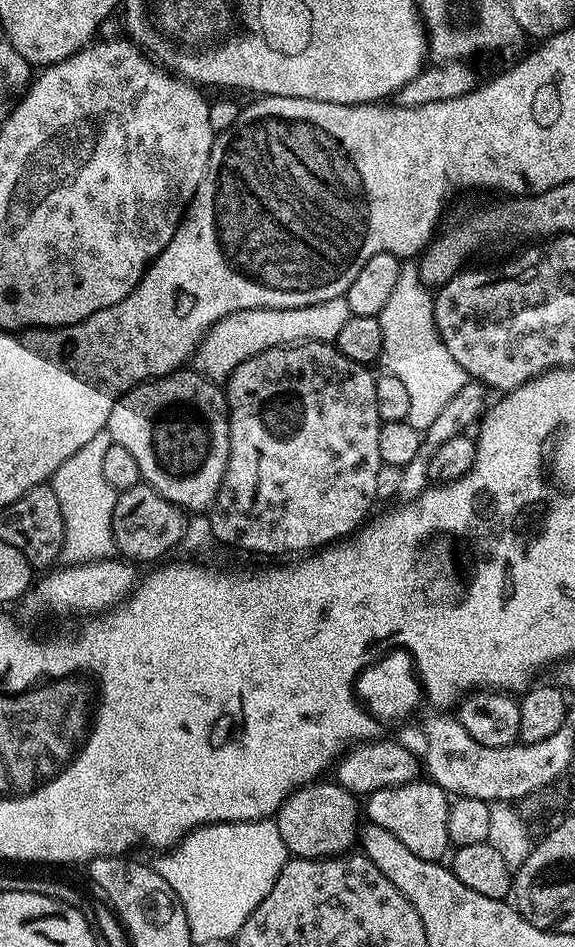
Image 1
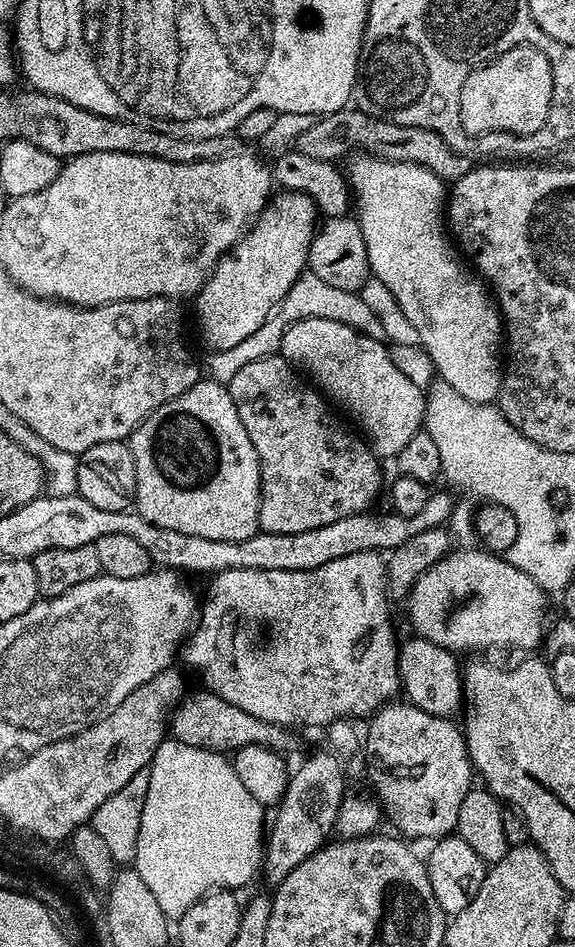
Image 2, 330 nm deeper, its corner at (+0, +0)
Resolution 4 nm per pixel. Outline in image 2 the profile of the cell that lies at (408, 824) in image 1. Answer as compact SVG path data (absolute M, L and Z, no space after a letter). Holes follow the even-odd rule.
M389 702L380 708L367 721L368 732L366 728L362 736L362 756L364 754L364 760L368 763L368 776L376 787L375 799L383 815L392 819L397 833L405 832L400 834L405 837L417 836L420 840L429 839L428 841L443 838L455 829L462 798L466 798L466 794L474 787L474 769L463 731L457 725L455 728L452 720L426 714L426 710L418 710L418 706L407 702L396 703Z

